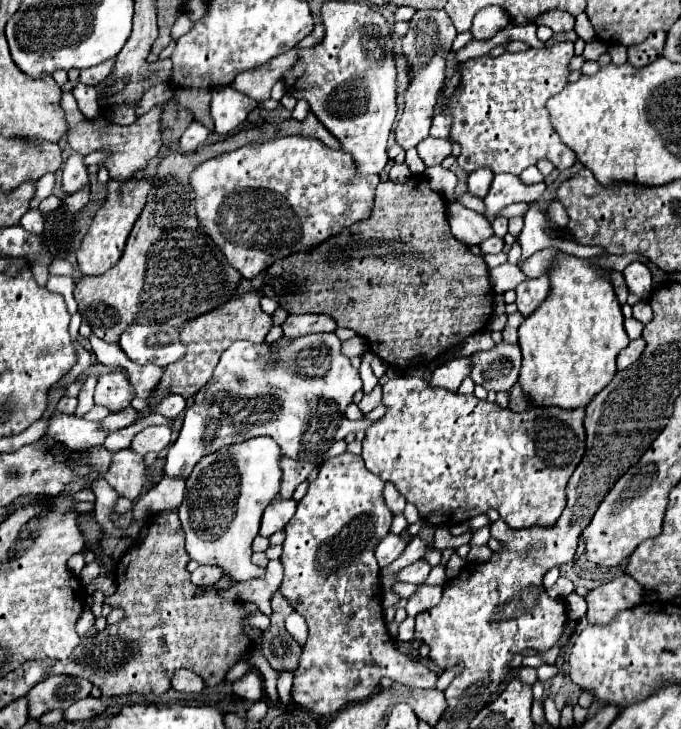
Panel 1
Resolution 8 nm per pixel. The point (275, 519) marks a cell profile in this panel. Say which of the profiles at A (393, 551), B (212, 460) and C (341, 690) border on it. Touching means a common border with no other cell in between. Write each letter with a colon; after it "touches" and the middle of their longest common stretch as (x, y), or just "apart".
A: apart
B: touches (262, 514)
C: touches (292, 516)

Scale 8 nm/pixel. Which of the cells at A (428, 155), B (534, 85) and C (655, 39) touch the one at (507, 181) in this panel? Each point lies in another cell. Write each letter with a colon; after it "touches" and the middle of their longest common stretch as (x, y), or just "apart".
A: apart
B: touches (506, 172)
C: apart

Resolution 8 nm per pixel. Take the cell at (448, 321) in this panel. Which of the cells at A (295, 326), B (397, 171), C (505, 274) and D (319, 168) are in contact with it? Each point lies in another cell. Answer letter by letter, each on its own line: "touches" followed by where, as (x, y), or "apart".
A: touches (317, 313)
B: touches (400, 182)
C: touches (490, 283)
D: touches (332, 234)

